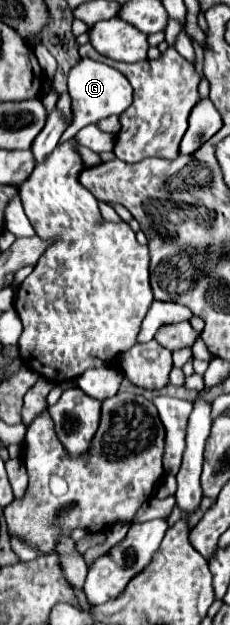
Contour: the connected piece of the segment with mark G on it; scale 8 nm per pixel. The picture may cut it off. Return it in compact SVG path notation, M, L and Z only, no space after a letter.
M82 58L68 74L68 92L72 96L72 110L74 110L74 122L61 136L59 144L73 138L80 128L88 124L96 124L102 118L108 118L112 114L122 114L132 104L132 86L126 80L126 76L102 62L94 62L90 58Z

